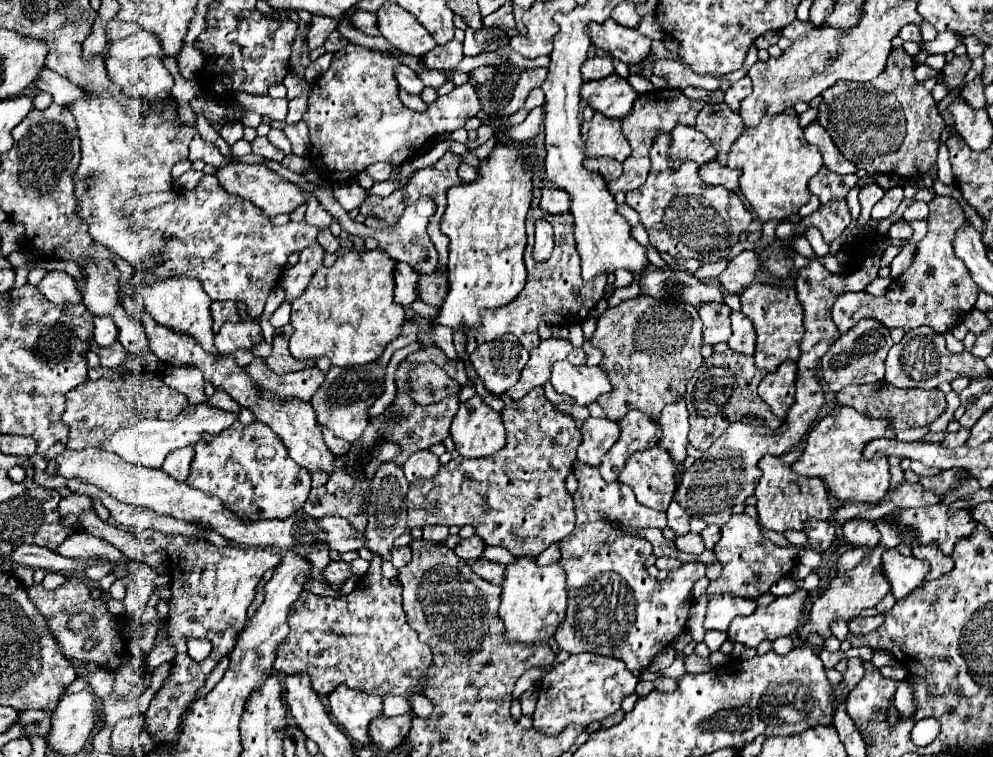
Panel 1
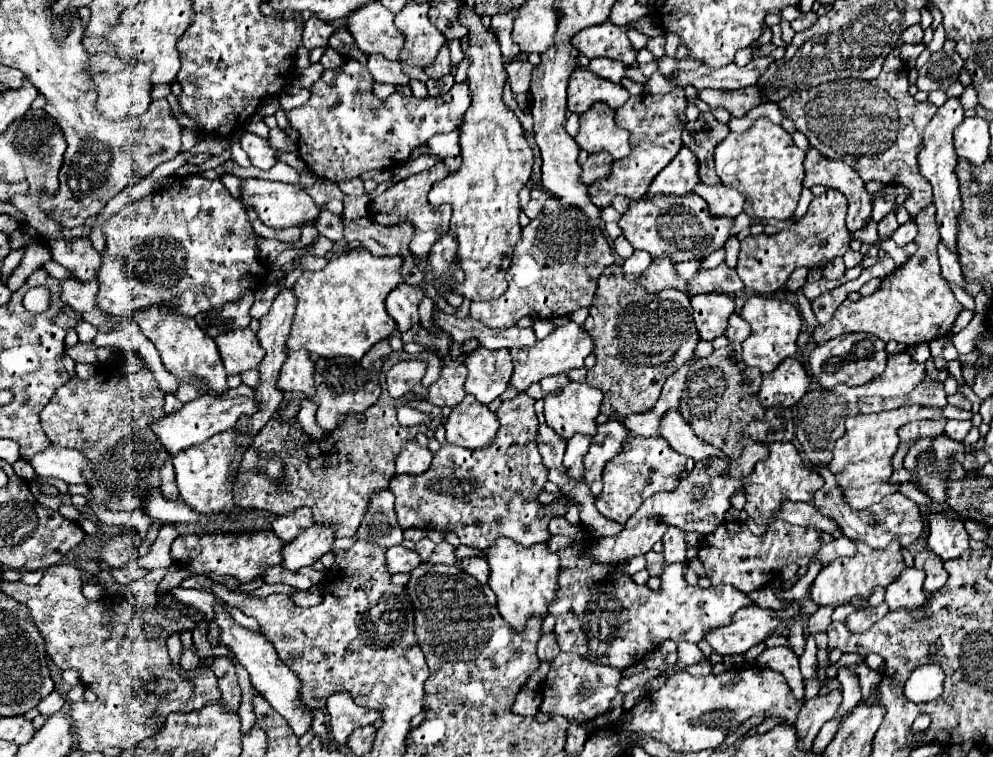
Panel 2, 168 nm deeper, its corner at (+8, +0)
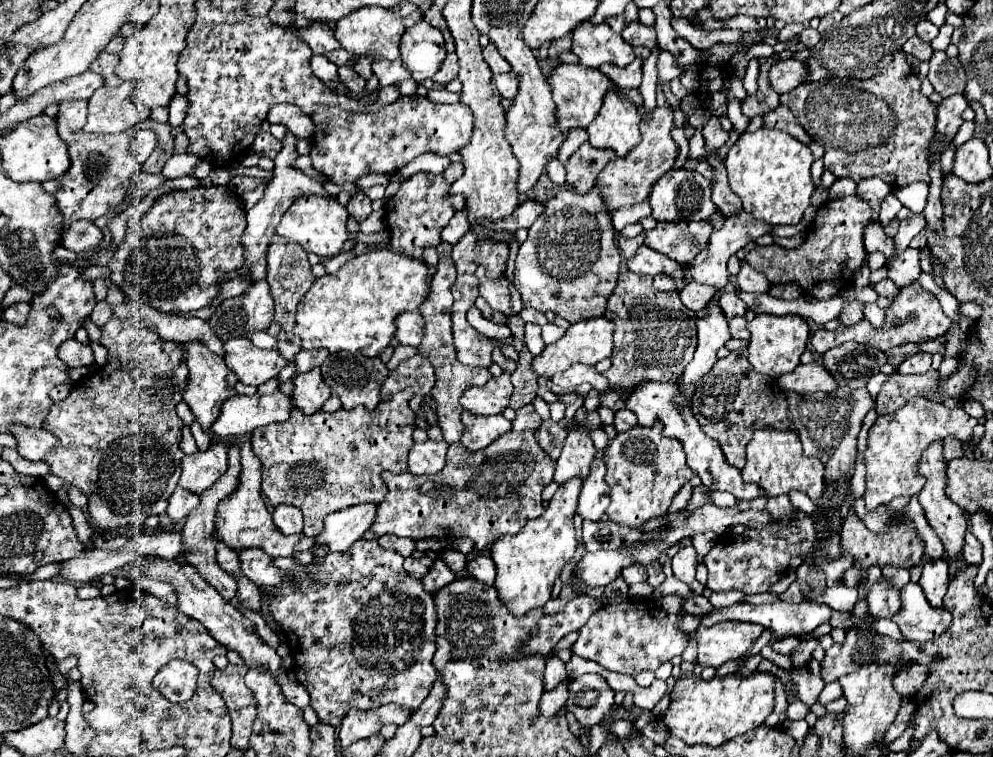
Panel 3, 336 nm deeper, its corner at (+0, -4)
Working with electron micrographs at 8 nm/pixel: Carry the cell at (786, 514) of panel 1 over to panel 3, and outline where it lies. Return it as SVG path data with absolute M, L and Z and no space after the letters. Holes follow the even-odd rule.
M761 429L755 431L751 443L747 445L747 463L741 469L743 481L757 483L763 487L765 497L777 497L781 493L789 493L793 489L803 491L817 503L823 497L823 473L825 465L817 457L805 457L801 451L801 441L793 431L775 431Z

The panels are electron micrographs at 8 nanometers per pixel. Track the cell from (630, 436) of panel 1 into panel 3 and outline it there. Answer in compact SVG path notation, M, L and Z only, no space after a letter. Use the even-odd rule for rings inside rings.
M597 457L593 459L591 471L583 483L577 513L583 519L599 521L607 507L609 507L609 487L605 483L605 463L603 459Z

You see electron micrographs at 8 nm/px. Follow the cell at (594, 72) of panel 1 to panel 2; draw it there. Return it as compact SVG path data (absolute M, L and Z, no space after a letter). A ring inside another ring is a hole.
M597 57L597 59L591 59L589 69L595 75L601 75L607 81L621 83L621 79L625 77L625 69L627 67L623 63L619 63L619 61L613 61L613 59L607 59L607 57Z

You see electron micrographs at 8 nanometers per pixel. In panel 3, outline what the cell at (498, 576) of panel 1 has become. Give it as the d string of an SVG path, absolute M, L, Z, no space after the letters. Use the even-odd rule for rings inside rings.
M475 555L467 561L467 575L473 579L479 579L481 583L493 583L495 581L495 563L489 559L489 555Z

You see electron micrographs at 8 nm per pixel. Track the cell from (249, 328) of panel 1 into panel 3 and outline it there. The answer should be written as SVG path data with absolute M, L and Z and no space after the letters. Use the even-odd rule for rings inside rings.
M245 337L225 341L225 363L241 383L261 385L273 379L287 363L277 349L259 349Z

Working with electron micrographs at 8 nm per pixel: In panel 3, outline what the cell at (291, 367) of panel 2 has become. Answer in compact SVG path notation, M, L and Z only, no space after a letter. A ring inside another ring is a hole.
M319 367L293 377L293 399L307 415L321 409L321 405L329 399L329 387L323 383Z

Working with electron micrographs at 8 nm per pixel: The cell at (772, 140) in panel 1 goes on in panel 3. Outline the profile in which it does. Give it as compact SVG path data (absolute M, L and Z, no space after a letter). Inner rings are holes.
M767 127L755 133L743 133L735 145L731 145L725 159L729 185L741 197L743 209L755 215L755 219L763 219L767 225L797 225L801 221L815 191L809 173L811 163L813 153L807 145L779 129Z

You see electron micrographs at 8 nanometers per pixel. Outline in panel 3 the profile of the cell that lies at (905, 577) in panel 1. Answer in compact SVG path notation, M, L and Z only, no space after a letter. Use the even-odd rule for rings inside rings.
M909 581L901 589L901 609L895 613L893 621L899 625L905 639L911 641L933 641L947 631L951 623L951 613L945 609L931 607L923 595L919 583Z

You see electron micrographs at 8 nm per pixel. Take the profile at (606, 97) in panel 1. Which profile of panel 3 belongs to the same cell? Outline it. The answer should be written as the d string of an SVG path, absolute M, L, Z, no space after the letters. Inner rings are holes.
M563 63L563 65L559 65L557 69L551 71L547 81L553 87L553 101L557 105L557 121L559 121L559 127L561 127L563 133L567 133L573 127L587 127L595 119L595 115L599 113L607 89L619 89L619 95L623 95L623 99L627 99L635 105L643 103L637 89L621 89L615 83L611 83L607 79L607 75L603 75L599 69L583 67L581 63L575 63L575 65L573 63Z

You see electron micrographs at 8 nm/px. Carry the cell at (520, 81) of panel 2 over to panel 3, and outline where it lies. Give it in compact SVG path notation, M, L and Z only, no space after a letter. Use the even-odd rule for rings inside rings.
M513 71L503 73L503 75L495 75L493 83L505 99L515 99L515 95L519 91L519 77Z

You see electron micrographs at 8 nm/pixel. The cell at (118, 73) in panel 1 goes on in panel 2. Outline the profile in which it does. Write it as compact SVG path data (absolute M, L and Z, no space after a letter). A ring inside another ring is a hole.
M145 63L125 67L113 75L93 75L91 81L97 89L97 111L111 121L143 115L151 105L149 75L151 67Z

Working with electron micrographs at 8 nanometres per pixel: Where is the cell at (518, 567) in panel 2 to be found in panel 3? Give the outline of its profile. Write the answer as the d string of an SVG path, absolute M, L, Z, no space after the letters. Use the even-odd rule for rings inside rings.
M569 479L563 483L549 507L539 519L529 521L523 531L517 535L503 535L491 547L491 559L497 565L497 579L493 587L499 593L499 599L505 607L511 607L511 613L523 617L535 607L543 607L551 599L553 583L557 581L561 569L573 559L577 547L577 533L573 527L573 517L577 513L577 499L581 491L581 479Z

